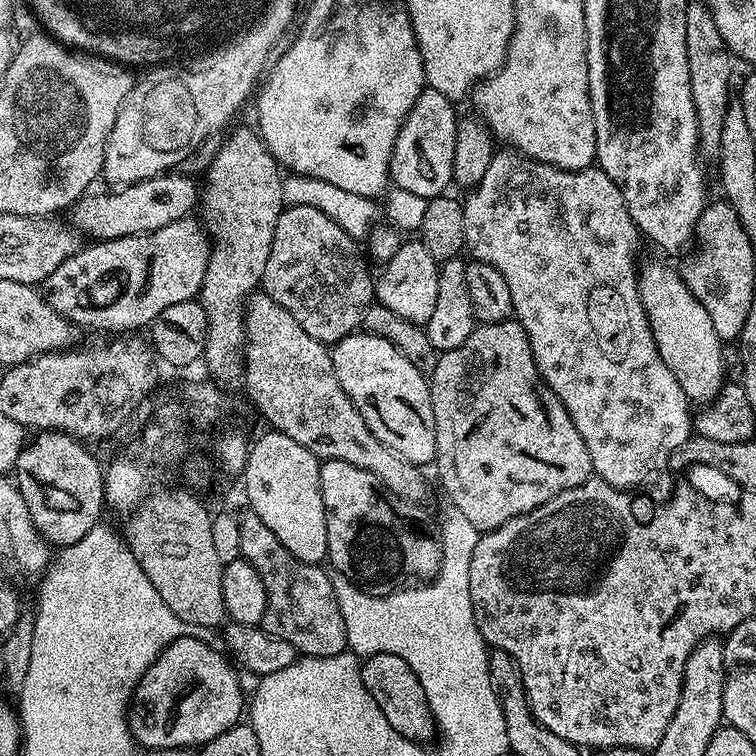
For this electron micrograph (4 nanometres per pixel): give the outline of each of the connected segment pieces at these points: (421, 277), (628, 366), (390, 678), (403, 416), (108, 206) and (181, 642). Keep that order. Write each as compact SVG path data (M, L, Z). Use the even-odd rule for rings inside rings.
M418 238L405 239L396 253L383 265L384 273L374 280L374 300L386 310L398 314L406 322L426 326L430 322L430 314L434 314L434 306L438 302L438 274L440 264L426 250L424 243Z
M504 150L504 153L493 155L490 166L486 166L486 174L482 174L482 182L478 182L475 188L467 193L468 200L463 201L464 205L464 221L466 222L466 238L464 239L464 247L467 255L472 260L481 260L490 266L494 266L494 270L498 270L498 274L502 274L502 278L506 278L506 286L510 286L510 298L512 299L512 310L514 318L522 326L522 330L526 330L526 338L530 342L530 350L534 354L534 362L538 366L538 374L546 382L546 386L550 386L550 390L554 390L554 394L558 394L558 398L562 402L562 406L566 406L566 414L570 414L570 418L574 422L574 426L578 428L578 434L582 434L582 442L586 442L586 450L590 450L590 462L592 463L592 471L599 479L604 480L610 486L615 488L623 488L625 490L633 490L632 488L645 488L648 492L653 492L654 495L664 498L671 493L674 487L674 479L672 480L672 472L668 469L668 463L672 460L672 452L679 453L684 447L684 443L689 440L694 432L694 416L690 409L690 401L686 398L686 394L682 390L682 386L678 386L678 382L674 378L674 374L670 374L670 369L666 367L666 362L662 362L662 354L658 354L658 346L654 346L654 334L650 330L650 322L646 318L646 310L642 306L642 298L640 297L640 278L638 275L638 263L632 255L639 250L642 245L642 237L640 229L636 227L636 223L630 218L630 210L626 210L626 202L622 198L622 190L618 190L618 186L614 186L614 182L607 174L598 166L591 168L583 168L577 172L567 172L564 168L556 168L553 164L543 164L537 160L530 160L527 156L520 155L515 150Z
M373 652L361 663L360 673L366 690L378 702L378 710L386 714L386 722L398 730L407 740L428 742L437 735L436 719L426 698L426 690L422 690L422 682L410 670L410 666L398 654Z
M352 332L331 345L330 351L334 374L350 402L354 402L362 422L370 428L370 434L411 464L431 465L436 458L436 427L426 377L414 370L414 365L398 354L386 338L372 332Z
M175 170L139 180L137 184L129 184L119 190L108 191L112 192L104 192L101 196L85 194L70 209L71 223L85 237L92 236L88 238L96 242L162 230L162 226L170 226L170 222L185 219L191 213L188 211L191 208L193 211L198 204L197 181Z
M183 636L170 642L170 646L166 646L166 650L162 650L162 654L158 654L156 661L148 667L146 674L142 674L132 695L132 705L128 707L128 728L132 732L133 741L139 747L141 744L141 749L196 748L209 744L218 738L218 734L226 734L226 730L241 723L243 716L240 715L246 712L246 692L244 696L240 689L237 669L219 647L211 648L198 636Z

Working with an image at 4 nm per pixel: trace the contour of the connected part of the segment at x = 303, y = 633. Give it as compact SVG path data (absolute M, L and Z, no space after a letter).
M244 510L244 513L236 516L236 521L242 546L240 555L246 562L250 562L250 566L254 566L258 578L262 578L264 587L262 627L272 636L290 642L290 646L294 646L300 656L337 656L339 652L345 651L348 648L346 626L342 622L342 610L338 610L338 598L334 598L334 586L330 582L328 572L320 564L307 564L294 558L294 554L290 554L290 550L286 550L286 546L282 546L282 542L274 538L273 532L266 527L266 522L262 522L262 518L258 518L258 514Z

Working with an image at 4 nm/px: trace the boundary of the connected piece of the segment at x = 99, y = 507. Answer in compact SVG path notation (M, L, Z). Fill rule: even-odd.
M45 431L36 441L25 443L14 469L26 508L37 532L49 545L67 546L86 538L94 525L101 523L104 503L104 473L94 453L77 437L67 432Z

